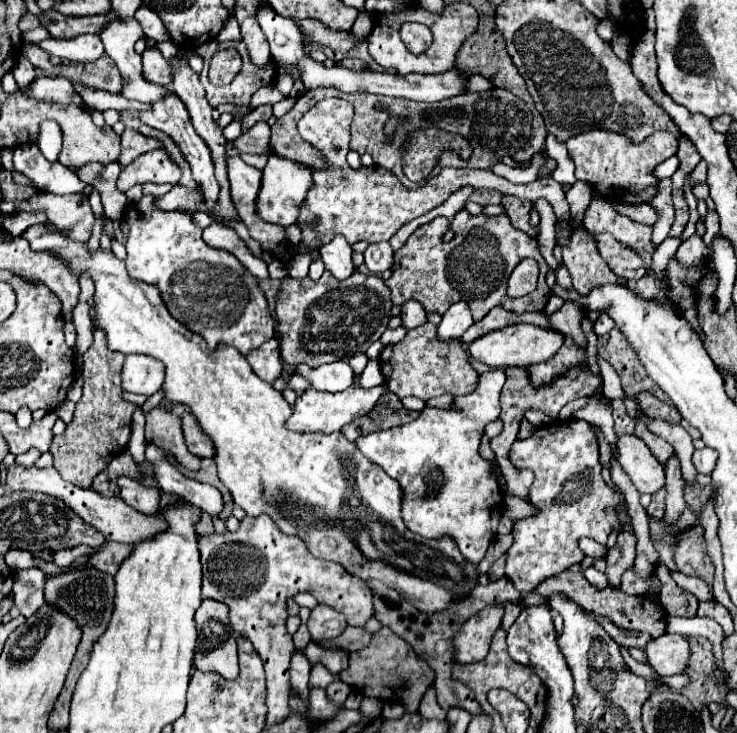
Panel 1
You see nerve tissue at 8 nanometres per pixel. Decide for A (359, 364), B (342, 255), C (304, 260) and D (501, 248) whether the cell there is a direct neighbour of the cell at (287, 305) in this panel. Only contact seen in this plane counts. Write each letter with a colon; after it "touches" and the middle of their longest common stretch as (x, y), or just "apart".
A: touches (355, 353)
B: touches (339, 279)
C: touches (297, 278)
D: touches (389, 293)

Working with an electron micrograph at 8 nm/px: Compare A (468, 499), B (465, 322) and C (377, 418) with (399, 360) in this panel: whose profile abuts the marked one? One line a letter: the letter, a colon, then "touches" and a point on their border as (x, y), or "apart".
A: touches (472, 391)
B: touches (444, 339)
C: touches (394, 394)

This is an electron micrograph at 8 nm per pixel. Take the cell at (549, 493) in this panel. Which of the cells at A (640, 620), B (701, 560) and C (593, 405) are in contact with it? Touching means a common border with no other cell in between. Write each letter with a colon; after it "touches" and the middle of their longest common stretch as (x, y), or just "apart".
A: touches (549, 577)
B: apart
C: touches (584, 420)

